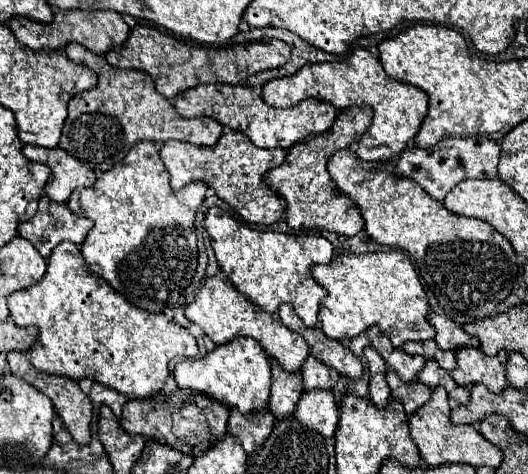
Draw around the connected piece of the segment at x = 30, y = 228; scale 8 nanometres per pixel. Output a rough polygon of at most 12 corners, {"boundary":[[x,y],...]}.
{"boundary":[[45,195],[19,235],[49,257],[61,241],[81,245],[93,223]]}

